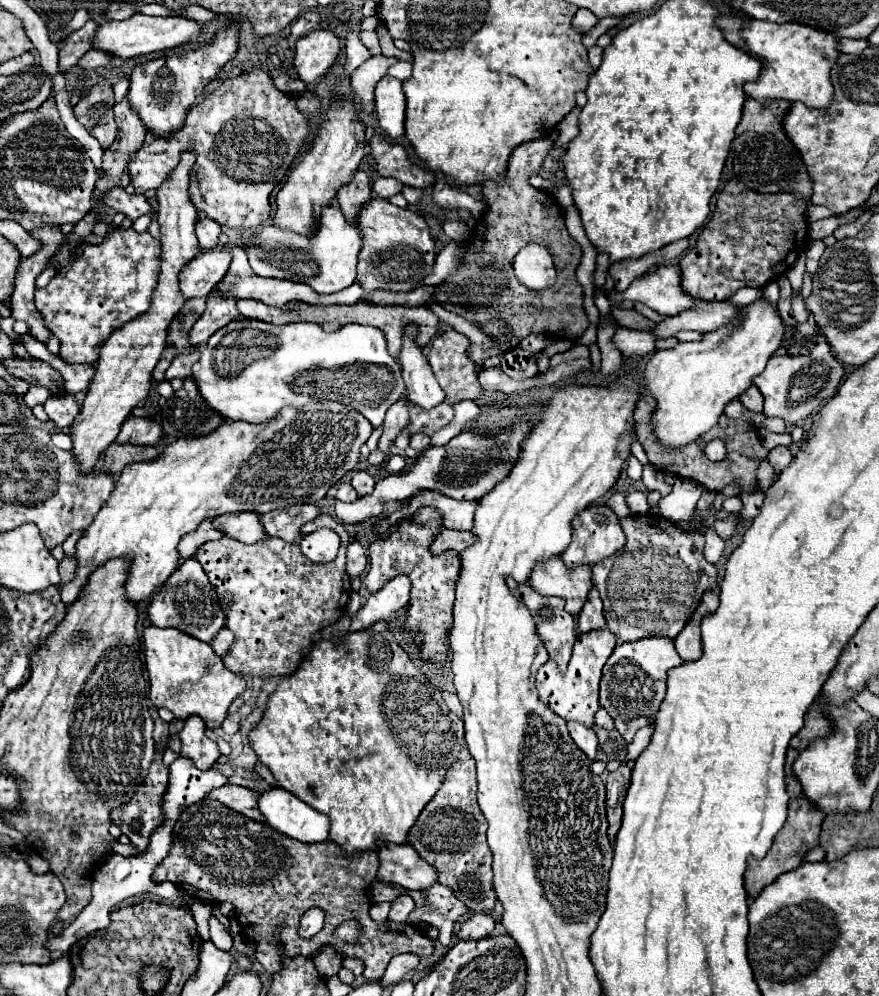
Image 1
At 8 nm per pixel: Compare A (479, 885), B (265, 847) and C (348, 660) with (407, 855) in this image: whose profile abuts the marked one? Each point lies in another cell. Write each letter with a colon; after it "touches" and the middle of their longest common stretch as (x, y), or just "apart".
A: touches (425, 860)
B: touches (379, 866)
C: touches (389, 843)

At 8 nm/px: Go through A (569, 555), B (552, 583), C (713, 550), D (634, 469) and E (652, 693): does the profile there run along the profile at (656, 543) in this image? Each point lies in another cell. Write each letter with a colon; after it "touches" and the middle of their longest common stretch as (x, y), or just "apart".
A: touches (619, 551)
B: touches (591, 577)
C: touches (703, 550)
D: apart
E: touches (647, 636)

